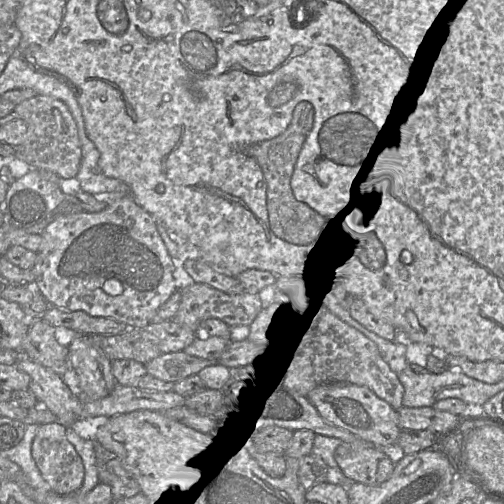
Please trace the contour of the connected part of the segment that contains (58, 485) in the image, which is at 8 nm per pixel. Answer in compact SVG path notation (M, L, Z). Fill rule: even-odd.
M59 422L39 424L31 454L48 487L59 495L79 490L78 456Z

